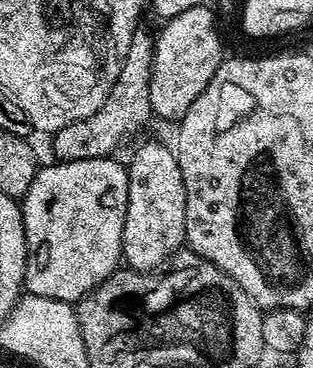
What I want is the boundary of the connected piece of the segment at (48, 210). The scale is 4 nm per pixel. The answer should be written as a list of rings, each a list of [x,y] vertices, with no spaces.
[[[99,156],[85,160],[62,160],[37,167],[30,188],[22,197],[27,258],[24,288],[27,295],[79,302],[122,264],[122,226],[128,201],[128,170],[116,158]]]

